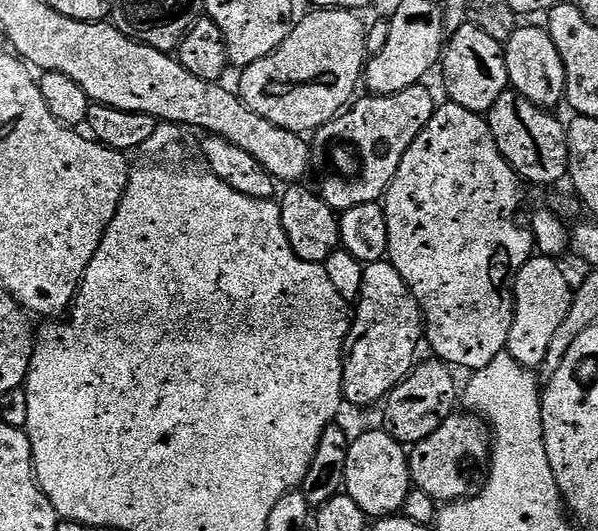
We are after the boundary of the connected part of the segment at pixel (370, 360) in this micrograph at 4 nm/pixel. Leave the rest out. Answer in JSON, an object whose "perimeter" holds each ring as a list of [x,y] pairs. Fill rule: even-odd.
{"perimeter":[[[385,258],[367,265],[360,298],[354,308],[352,329],[344,343],[345,401],[360,408],[367,404],[379,405],[412,371],[425,332],[418,302],[391,260]]]}

